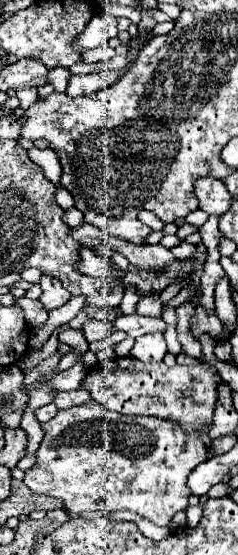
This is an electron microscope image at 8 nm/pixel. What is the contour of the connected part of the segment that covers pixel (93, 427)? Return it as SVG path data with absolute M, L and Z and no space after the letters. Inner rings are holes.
M97 401L59 411L49 423L43 425L45 437L37 451L37 463L25 471L25 485L33 493L61 499L71 513L111 513L117 509L135 511L155 525L169 525L177 511L187 509L189 487L185 485L189 473L207 459L205 443L197 433L185 433L173 421L161 417L129 417L117 411L109 411Z

